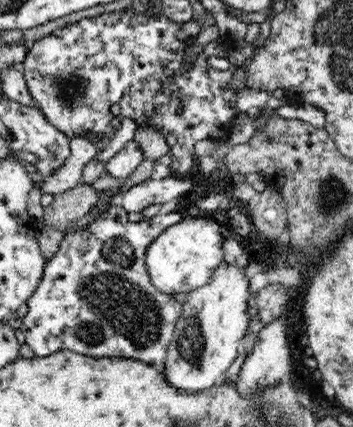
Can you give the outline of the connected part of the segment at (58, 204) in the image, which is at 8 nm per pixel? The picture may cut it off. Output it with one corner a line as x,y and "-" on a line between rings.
82,184
54,196
50,206
44,208
41,225
48,229
66,230
84,218
99,201
99,194
90,185

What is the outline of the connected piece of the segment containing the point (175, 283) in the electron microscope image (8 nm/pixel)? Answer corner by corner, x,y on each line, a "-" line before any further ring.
187,212
186,220
164,230
146,250
145,265
152,285
162,293
189,293
210,282
214,269
224,261
222,227
218,221
204,220
200,214

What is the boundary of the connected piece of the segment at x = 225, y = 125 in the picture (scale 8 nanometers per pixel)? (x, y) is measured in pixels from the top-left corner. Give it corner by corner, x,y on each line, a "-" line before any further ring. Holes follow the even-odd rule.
128,9
82,18
32,43
20,66
27,89
48,122
66,134
68,139
74,138
75,134
90,134
93,140
99,138
108,144
126,116
135,119
137,128
153,126
165,138
174,133
178,142
170,152
172,175
180,177
195,173
198,160
195,144
205,139
224,142
228,138
230,122
240,113
235,105
237,90
228,85
231,71
218,70
206,62
209,56
227,58
228,49
234,47
234,42
222,37
218,41
209,42
191,68
185,69
182,65
185,50
191,42
176,38
176,32
181,27
182,24
170,22
162,13
148,16
147,11
135,14
-
180,107
183,108
181,113
178,111

